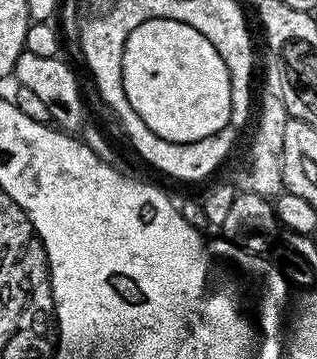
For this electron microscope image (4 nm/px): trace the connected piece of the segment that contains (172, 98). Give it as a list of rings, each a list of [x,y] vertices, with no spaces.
[[[152,18],[139,24],[139,28],[127,36],[119,73],[123,76],[123,92],[127,92],[131,108],[135,108],[143,124],[147,124],[147,128],[151,128],[151,132],[163,140],[203,140],[226,129],[230,125],[229,118],[234,117],[231,76],[227,72],[227,64],[223,64],[223,56],[215,52],[215,44],[211,44],[203,32],[195,32],[191,24],[170,18]]]

